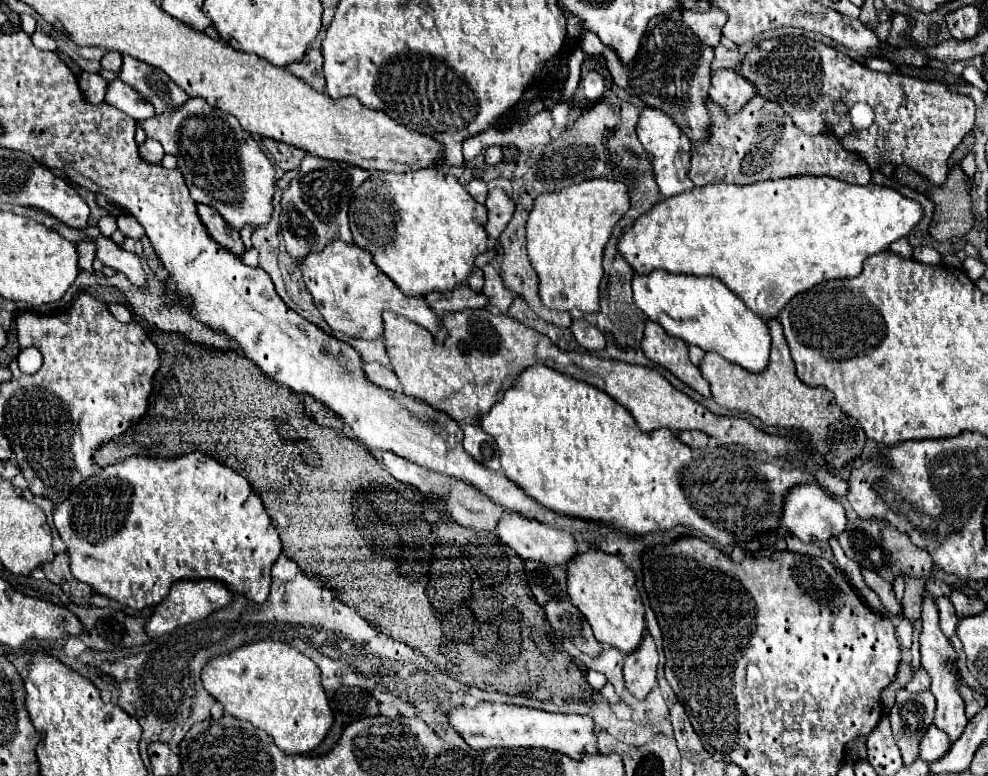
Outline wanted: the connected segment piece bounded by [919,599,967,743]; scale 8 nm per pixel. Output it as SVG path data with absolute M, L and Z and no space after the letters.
M925 599L923 607L921 607L921 619L923 619L923 631L921 631L921 665L925 667L925 671L931 677L931 693L937 699L937 709L935 709L935 721L933 725L939 727L939 731L947 733L951 743L955 739L959 739L959 735L963 735L963 727L967 727L967 717L965 717L965 705L961 695L957 693L957 671L955 671L955 651L951 647L951 643L947 641L947 637L941 633L939 629L939 613L937 613L937 605L933 599Z

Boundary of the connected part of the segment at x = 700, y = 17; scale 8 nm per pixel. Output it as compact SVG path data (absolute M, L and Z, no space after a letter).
M715 5L709 11L697 13L697 11L683 11L683 23L691 27L691 31L701 39L701 43L707 43L709 47L717 47L721 39L721 29L727 21L727 15L717 9Z

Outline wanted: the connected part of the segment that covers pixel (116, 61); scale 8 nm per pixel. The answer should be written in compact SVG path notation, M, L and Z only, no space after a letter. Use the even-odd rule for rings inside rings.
M107 51L105 57L101 59L101 67L117 73L121 69L121 55L117 51Z

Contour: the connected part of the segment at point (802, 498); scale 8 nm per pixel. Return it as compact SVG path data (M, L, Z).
M795 485L785 495L781 523L803 543L811 543L811 541L827 541L829 537L837 537L839 533L843 533L847 525L847 517L843 505L837 499L827 497L817 485Z

